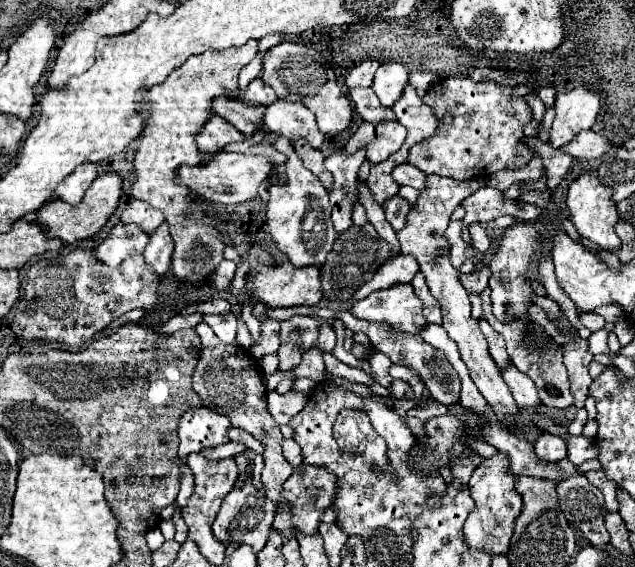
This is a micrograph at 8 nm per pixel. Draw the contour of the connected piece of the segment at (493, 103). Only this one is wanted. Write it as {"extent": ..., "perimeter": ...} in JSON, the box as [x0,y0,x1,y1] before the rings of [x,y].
{"extent":[408,78,532,180],"perimeter":[[[448,78],[436,82],[426,94],[424,94],[424,104],[428,104],[436,120],[442,118],[444,114],[452,116],[452,124],[438,124],[438,132],[430,140],[422,140],[410,148],[408,162],[412,162],[416,168],[420,168],[426,174],[440,174],[448,176],[454,180],[484,180],[492,176],[498,170],[520,170],[530,162],[532,152],[526,150],[520,140],[524,136],[524,126],[530,122],[530,112],[520,104],[524,98],[512,98],[512,88],[502,88],[494,82],[474,82],[470,78]]]}

